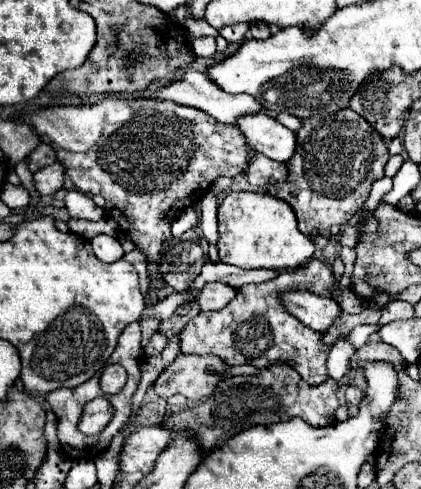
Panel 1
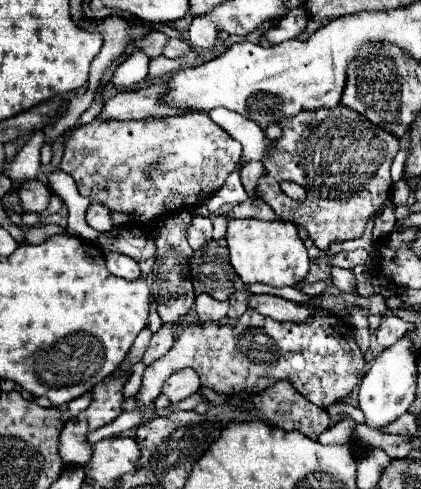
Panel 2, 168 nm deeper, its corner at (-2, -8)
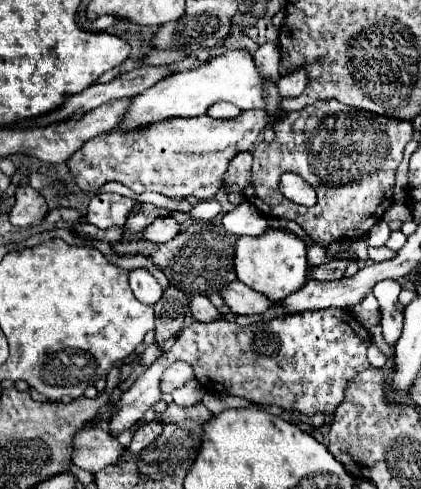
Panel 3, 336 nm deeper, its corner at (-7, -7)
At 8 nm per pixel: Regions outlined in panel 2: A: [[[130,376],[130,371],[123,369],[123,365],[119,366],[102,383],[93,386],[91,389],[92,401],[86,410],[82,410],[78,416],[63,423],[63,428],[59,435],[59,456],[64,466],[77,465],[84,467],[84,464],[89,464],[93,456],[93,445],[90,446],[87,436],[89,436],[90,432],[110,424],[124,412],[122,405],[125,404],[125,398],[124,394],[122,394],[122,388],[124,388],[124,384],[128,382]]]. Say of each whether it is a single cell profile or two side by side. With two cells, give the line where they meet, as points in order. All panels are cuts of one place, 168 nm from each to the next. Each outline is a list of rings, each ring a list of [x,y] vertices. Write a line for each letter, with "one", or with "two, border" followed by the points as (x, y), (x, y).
A: one

